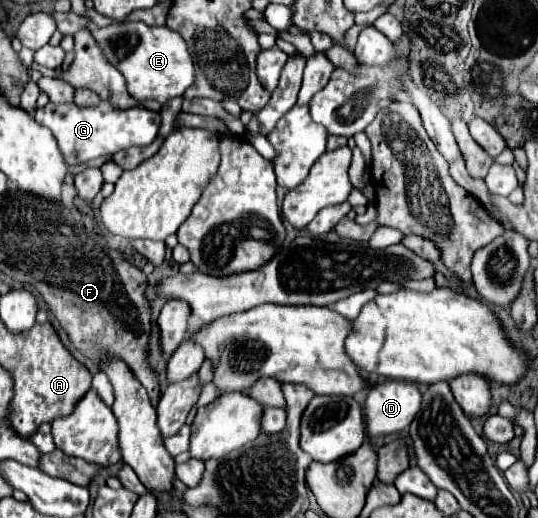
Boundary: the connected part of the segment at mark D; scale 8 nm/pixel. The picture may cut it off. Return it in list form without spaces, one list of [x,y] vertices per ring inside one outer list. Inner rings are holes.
[[[383,381],[369,389],[363,415],[369,437],[389,435],[409,427],[421,407],[421,393],[409,381]]]

